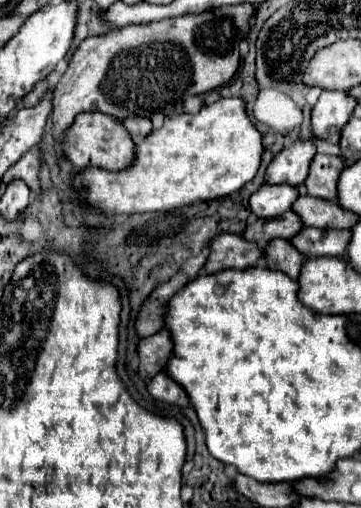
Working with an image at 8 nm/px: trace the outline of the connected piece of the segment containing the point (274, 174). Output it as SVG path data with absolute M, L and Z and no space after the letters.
M296 141L294 145L284 147L266 169L266 181L272 185L278 183L302 185L308 177L308 169L314 155L316 155L314 141Z

